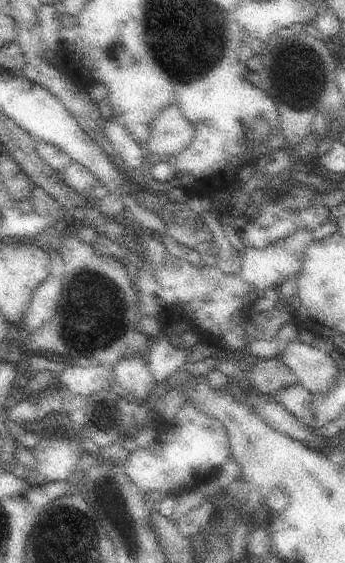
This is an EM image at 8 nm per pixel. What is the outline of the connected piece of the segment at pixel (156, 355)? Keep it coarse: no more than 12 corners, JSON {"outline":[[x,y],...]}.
{"outline":[[156,335],[148,371],[158,383],[182,369],[190,349],[174,347],[170,335]]}

